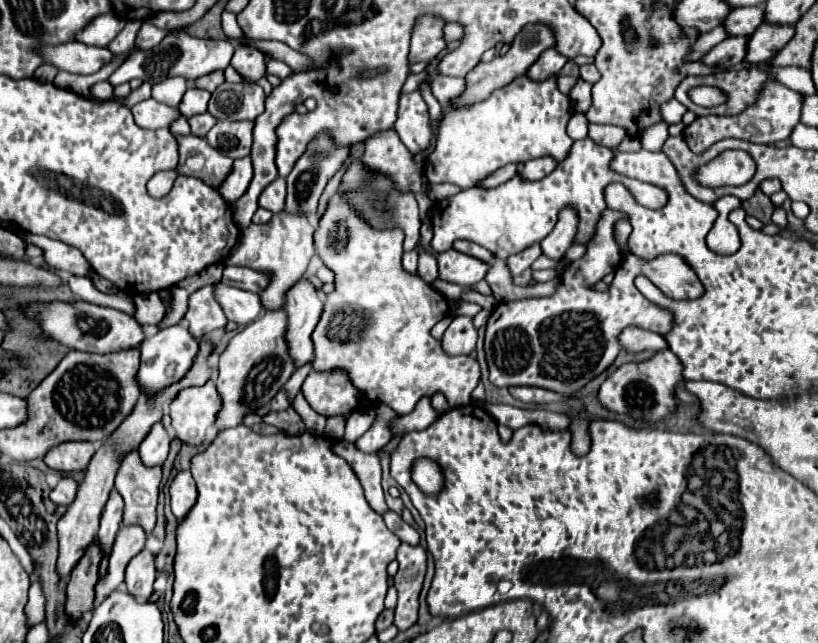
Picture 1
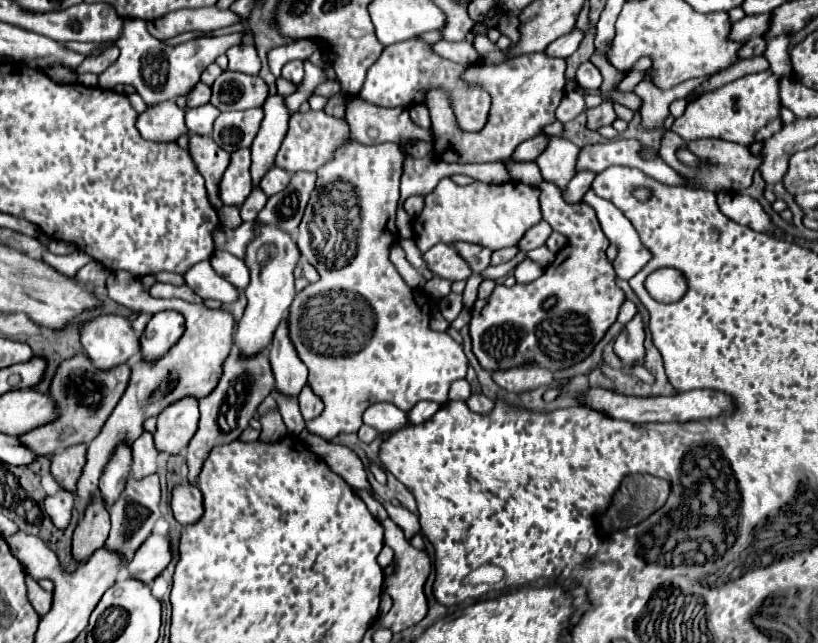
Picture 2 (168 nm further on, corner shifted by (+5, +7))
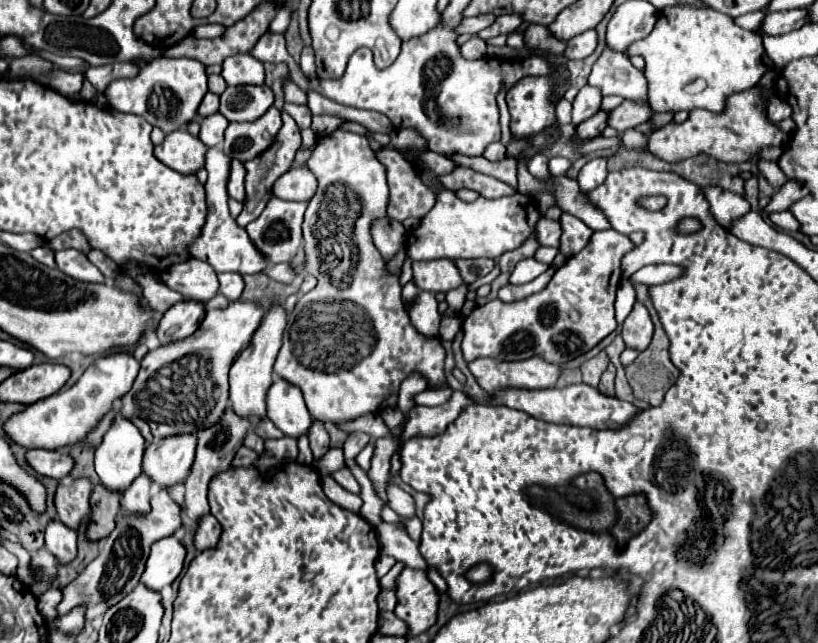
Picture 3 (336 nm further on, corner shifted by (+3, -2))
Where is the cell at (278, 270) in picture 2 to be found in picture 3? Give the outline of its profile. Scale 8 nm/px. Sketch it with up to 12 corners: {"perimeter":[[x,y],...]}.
{"perimeter":[[265,313],[229,371],[231,409],[265,417],[287,315]]}

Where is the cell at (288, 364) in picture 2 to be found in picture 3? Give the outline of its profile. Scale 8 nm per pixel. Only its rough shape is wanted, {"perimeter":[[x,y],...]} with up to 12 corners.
{"perimeter":[[279,377],[267,395],[267,417],[283,435],[307,435],[313,417],[299,387]]}

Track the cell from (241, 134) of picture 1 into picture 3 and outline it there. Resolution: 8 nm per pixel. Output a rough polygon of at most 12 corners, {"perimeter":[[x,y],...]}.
{"perimeter":[[275,107],[253,123],[229,123],[223,151],[255,159],[281,125]]}

